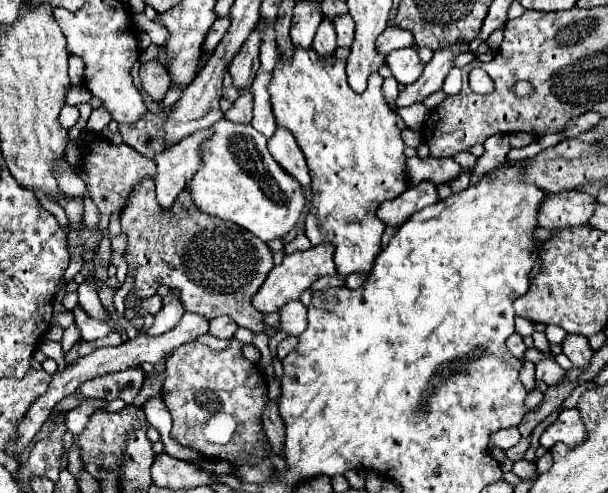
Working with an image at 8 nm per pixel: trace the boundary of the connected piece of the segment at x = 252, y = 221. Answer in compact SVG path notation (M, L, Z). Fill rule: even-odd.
M222 119L212 129L214 137L202 145L204 165L188 183L194 205L208 215L244 227L266 243L286 237L304 213L306 199L300 183L272 159L266 149L266 137L252 125L236 125Z

